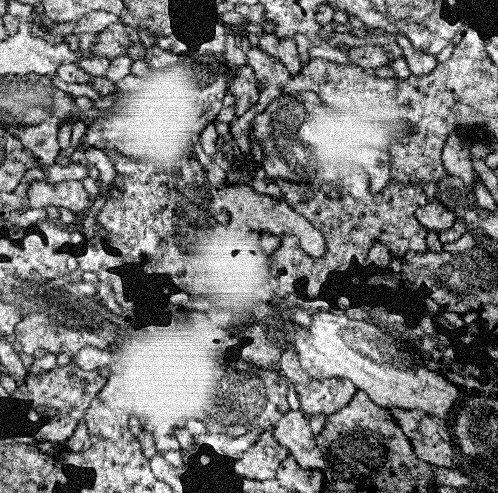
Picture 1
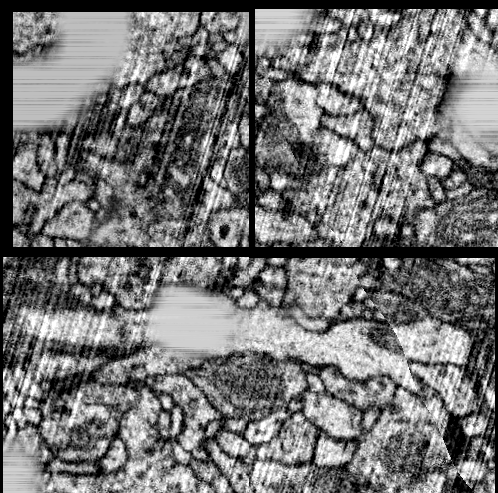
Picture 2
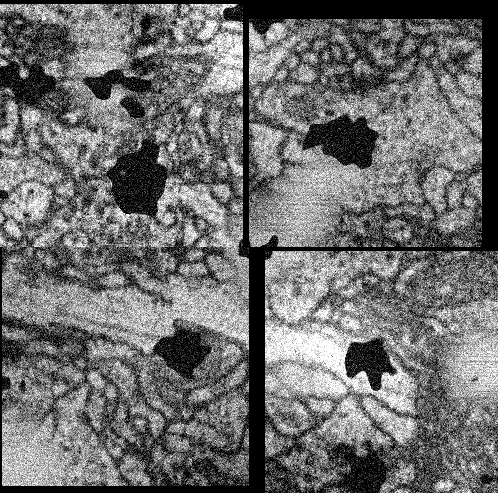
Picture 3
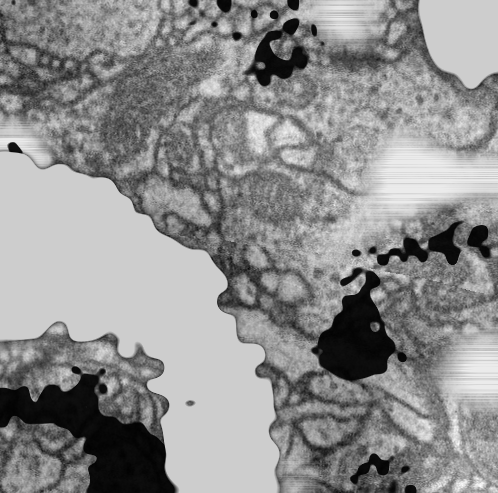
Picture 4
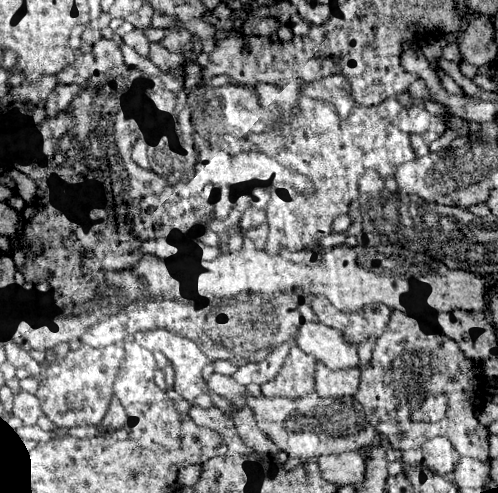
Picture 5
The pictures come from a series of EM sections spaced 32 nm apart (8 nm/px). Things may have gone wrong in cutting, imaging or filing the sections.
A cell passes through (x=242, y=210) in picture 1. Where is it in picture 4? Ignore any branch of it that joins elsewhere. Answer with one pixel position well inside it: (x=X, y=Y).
(x=157, y=196)

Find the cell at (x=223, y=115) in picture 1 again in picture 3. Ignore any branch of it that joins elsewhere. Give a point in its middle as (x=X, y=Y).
(x=197, y=111)

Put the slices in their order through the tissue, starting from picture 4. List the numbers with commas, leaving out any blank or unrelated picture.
4, 3, 2, 5, 1

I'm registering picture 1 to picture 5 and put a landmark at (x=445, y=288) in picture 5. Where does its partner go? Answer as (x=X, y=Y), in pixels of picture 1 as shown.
(x=413, y=385)

